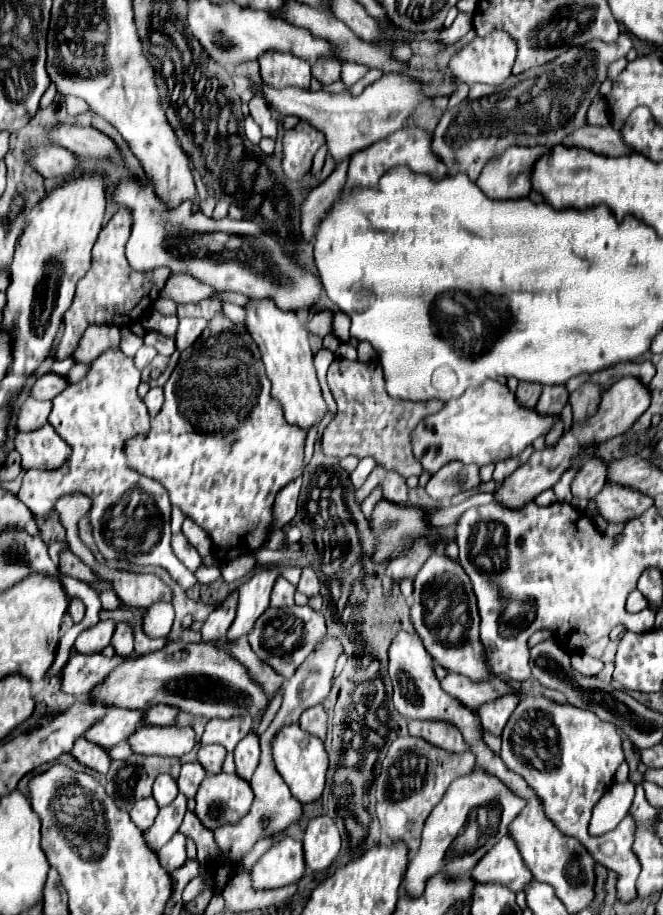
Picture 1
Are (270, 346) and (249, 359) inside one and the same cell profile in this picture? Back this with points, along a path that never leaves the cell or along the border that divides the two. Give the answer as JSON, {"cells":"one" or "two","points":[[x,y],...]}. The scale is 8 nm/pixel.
{"cells":"two","points":[[253,340],[259,347],[262,363],[270,380],[271,396],[281,404],[286,423],[295,425]]}

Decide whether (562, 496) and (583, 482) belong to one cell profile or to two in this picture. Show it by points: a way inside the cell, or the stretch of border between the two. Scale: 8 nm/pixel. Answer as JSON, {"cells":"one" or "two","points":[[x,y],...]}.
{"cells":"two","points":[[572,498],[570,485],[573,481],[573,478],[575,477],[577,470]]}

